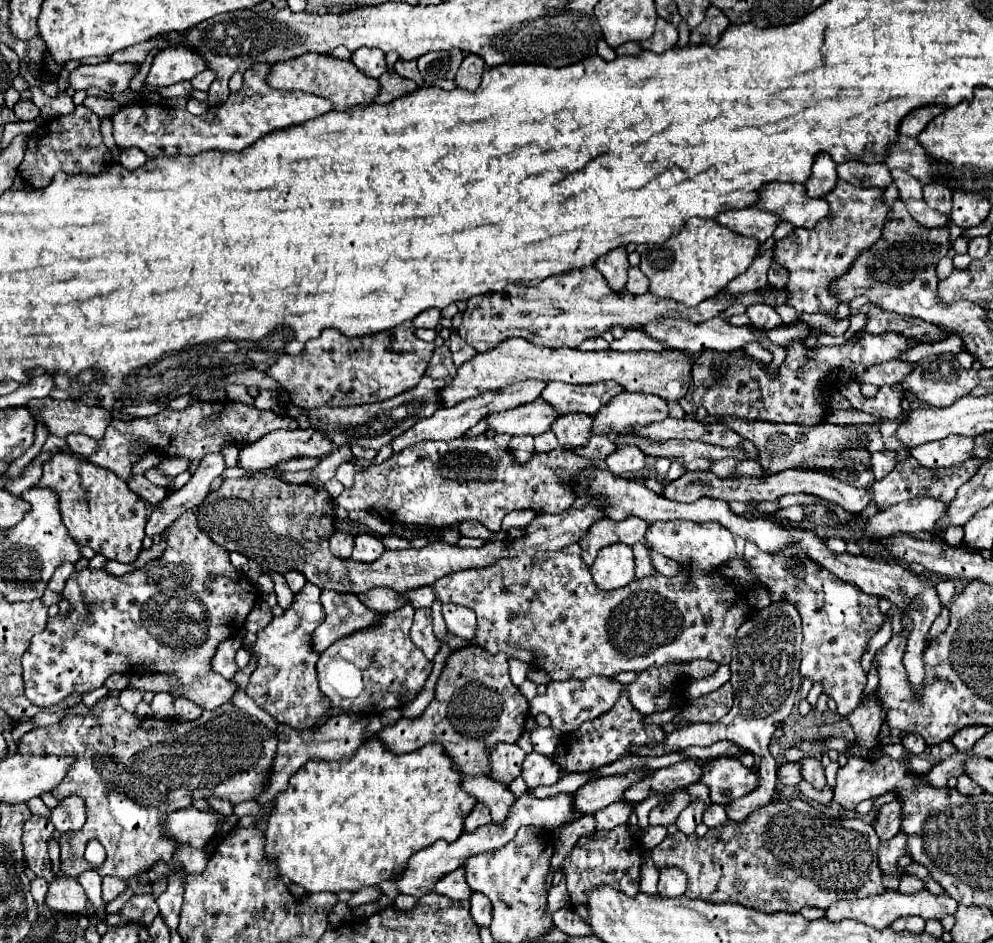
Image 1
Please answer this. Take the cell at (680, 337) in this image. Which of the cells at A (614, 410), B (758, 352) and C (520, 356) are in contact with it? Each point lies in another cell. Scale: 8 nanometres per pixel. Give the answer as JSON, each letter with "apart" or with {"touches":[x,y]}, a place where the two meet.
{"A":"apart","B":{"touches":[750,342]},"C":{"touches":[680,350]}}

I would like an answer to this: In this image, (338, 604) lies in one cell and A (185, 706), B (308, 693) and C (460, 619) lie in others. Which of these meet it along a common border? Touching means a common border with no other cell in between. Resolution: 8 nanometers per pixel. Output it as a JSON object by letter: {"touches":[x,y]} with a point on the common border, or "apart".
{"A":"apart","B":{"touches":[318,625]},"C":"apart"}

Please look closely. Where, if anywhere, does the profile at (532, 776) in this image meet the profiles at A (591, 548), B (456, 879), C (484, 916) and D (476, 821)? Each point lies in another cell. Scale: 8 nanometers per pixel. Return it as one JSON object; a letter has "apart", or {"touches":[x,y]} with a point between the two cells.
{"A":"apart","B":"apart","C":"apart","D":"apart"}

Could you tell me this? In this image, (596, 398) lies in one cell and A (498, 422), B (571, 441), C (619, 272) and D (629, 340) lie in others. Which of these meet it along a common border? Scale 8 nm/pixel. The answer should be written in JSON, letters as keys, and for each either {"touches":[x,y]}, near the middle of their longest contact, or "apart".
{"A":{"touches":[551,404]},"B":{"touches":[579,413]},"C":"apart","D":"apart"}

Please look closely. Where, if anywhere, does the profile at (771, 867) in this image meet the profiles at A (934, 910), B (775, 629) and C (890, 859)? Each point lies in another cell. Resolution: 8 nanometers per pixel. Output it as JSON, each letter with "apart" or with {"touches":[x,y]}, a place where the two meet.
{"A":{"touches":[855,898]},"B":{"touches":[750,813]},"C":{"touches":[877,858]}}

